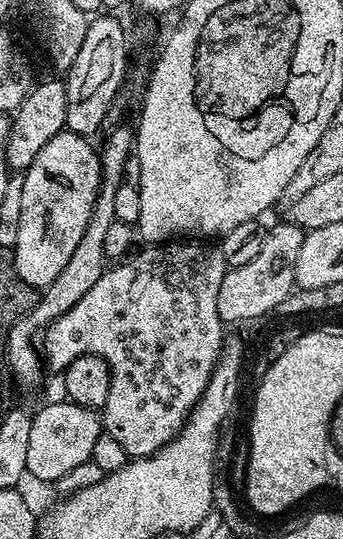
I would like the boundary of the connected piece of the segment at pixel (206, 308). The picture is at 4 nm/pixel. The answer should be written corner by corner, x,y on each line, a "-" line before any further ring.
165,242
145,247
143,249
145,252
138,253
139,251
137,251
131,258
104,271
102,278
98,278
98,282
94,282
94,286
90,286
90,290
86,290
86,294
82,294
82,298
78,298
78,302
74,306
70,306
70,310
66,310
57,320
52,321
47,328
43,329
42,356
47,367
49,364
56,374
63,373
64,369
70,366
70,362
74,362
74,358
79,356
97,356
106,362
106,366
110,370
110,395
106,397
102,409
102,428
107,436
114,438
122,446
122,450
126,450
129,458
152,456
178,435
180,427
188,421
193,406
202,398
212,377
212,372
220,361
220,350
226,343
226,335
224,336
226,325
218,314
218,289
222,286
226,265
219,247
212,245
211,248
208,244
211,243

